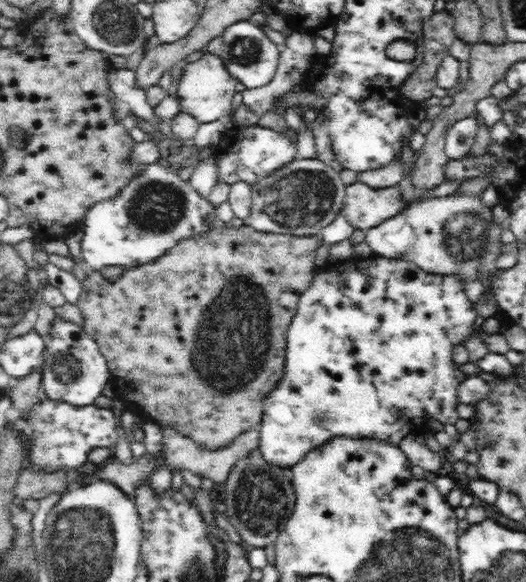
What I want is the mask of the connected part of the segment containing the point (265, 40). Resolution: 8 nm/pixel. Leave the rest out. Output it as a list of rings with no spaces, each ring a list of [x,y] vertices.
[[[248,19],[241,20],[230,25],[221,36],[223,43],[219,56],[234,78],[250,89],[259,89],[273,78],[280,55],[280,46],[273,43],[261,27],[262,24]]]

